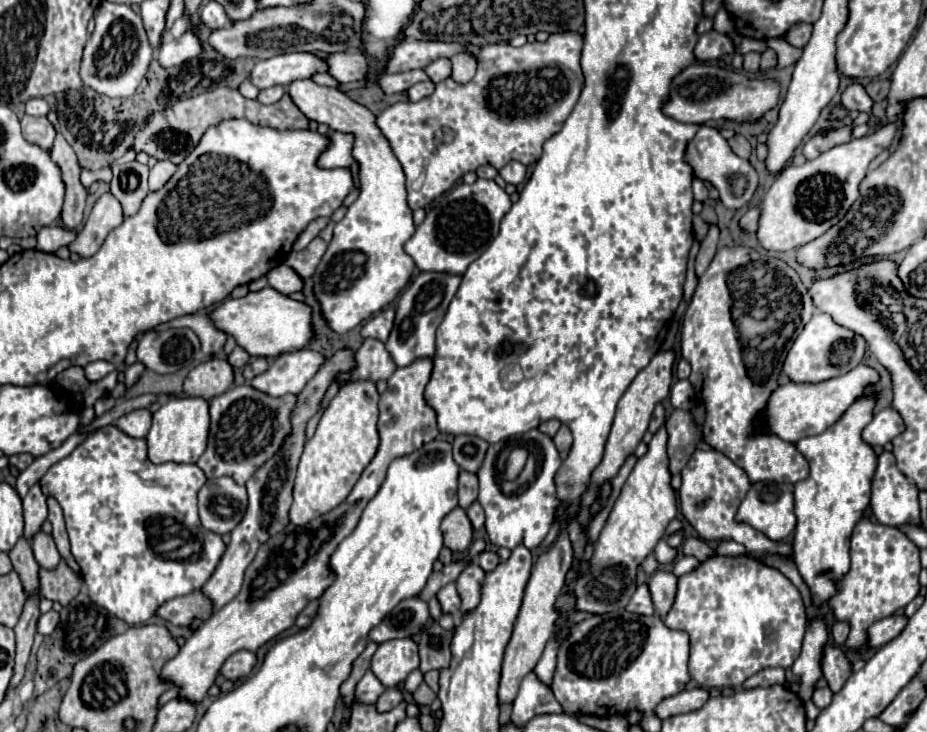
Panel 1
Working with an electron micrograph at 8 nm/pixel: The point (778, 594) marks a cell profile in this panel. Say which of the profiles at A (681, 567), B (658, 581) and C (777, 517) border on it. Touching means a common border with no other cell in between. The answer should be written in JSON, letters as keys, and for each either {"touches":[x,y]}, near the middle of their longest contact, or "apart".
{"A":{"touches":[689,571]},"B":{"touches":[674,598]},"C":"apart"}

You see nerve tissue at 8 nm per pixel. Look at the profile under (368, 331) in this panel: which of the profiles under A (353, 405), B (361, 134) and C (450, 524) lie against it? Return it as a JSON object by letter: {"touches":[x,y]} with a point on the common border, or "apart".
{"A":"apart","B":{"touches":[374,315]},"C":"apart"}

